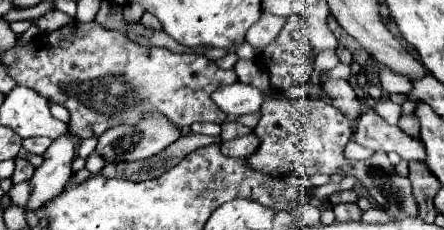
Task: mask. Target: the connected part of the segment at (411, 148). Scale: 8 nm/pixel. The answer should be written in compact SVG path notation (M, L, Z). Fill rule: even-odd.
M368 109L364 115L360 115L352 139L374 151L396 151L406 161L426 161L422 141L412 139L398 125L388 125L374 109Z

